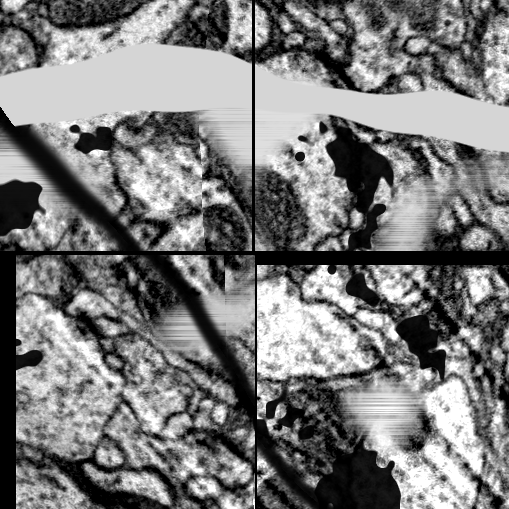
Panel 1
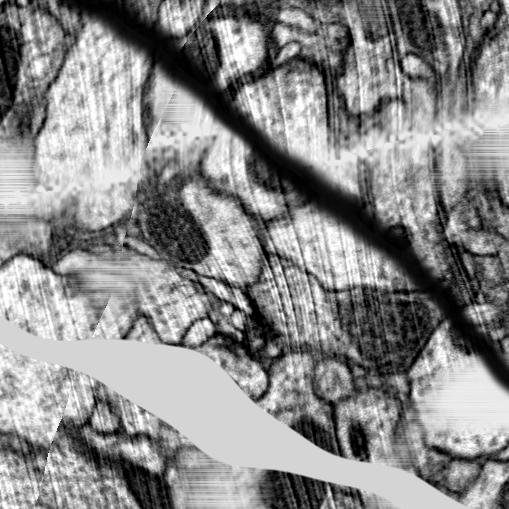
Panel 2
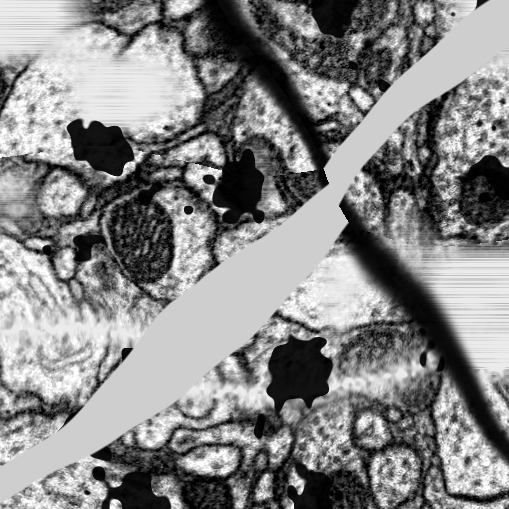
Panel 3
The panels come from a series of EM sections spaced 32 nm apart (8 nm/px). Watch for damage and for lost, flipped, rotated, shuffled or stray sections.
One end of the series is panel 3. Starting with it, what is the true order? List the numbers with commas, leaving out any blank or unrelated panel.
3, 2, 1

